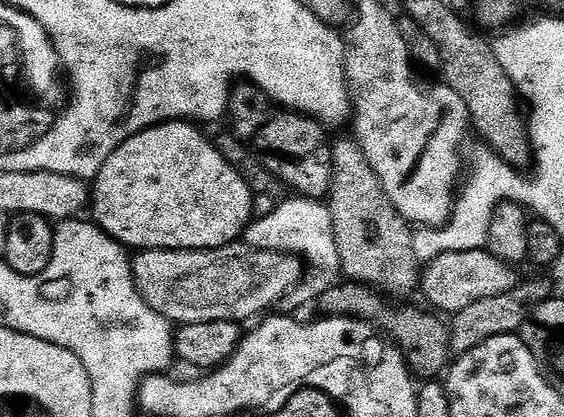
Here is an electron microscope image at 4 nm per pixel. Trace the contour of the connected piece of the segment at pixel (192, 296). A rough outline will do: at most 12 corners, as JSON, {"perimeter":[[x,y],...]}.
{"perimeter":[[237,242],[133,259],[144,301],[183,326],[263,317],[299,256]]}

